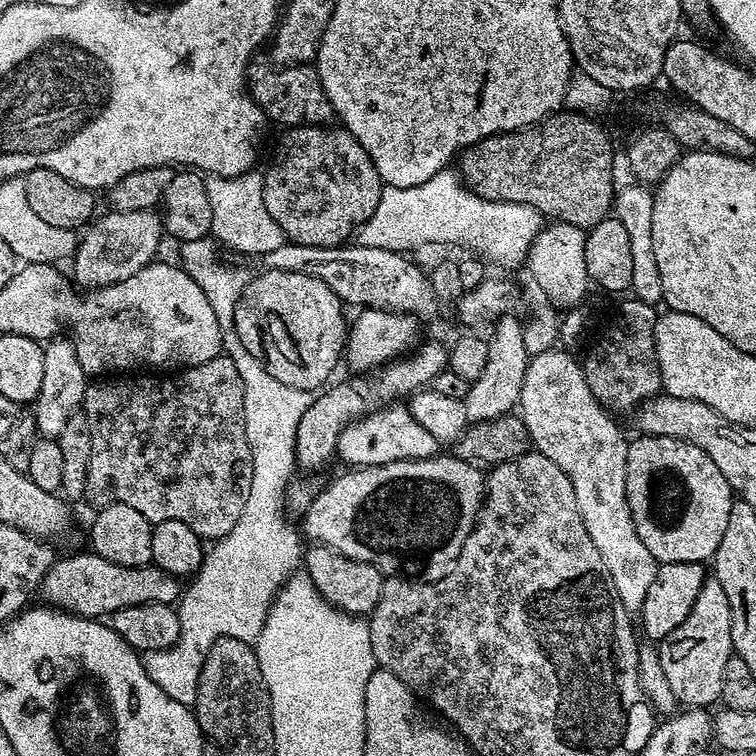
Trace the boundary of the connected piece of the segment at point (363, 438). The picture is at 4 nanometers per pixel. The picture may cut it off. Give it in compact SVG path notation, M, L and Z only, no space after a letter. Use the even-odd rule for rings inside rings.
M404 406L404 408L396 409L392 416L388 416L382 421L375 422L372 418L363 417L358 421L345 425L342 434L339 435L339 442L337 444L337 457L339 456L348 464L349 467L376 467L384 464L395 464L400 460L419 460L426 457L439 455L442 444L429 431L413 417L411 409Z

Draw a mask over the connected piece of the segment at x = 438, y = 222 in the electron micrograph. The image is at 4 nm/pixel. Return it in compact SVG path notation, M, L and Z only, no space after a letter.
M445 168L418 186L385 185L376 210L357 229L354 240L362 248L403 253L428 244L468 243L481 248L490 262L515 269L525 263L528 250L541 228L540 213L528 204L483 198L465 187L453 169Z

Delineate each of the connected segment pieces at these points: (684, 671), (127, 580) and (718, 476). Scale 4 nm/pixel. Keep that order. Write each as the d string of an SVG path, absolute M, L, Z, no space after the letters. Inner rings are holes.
M714 578L705 579L698 598L678 627L659 641L662 674L681 705L707 709L720 699L722 670L734 655L730 642L730 604Z
M91 550L77 556L57 559L49 572L45 572L38 584L44 591L45 605L57 610L71 612L85 618L104 618L126 606L143 604L175 605L182 596L182 584L177 577L155 566L127 568L96 555ZM105 615L105 616L104 616Z
M637 435L636 441L628 444L626 454L626 502L642 538L642 546L660 564L698 564L713 559L726 531L726 518L730 516L734 493L722 478L722 470L714 466L714 458L698 446L685 440L675 440L665 436Z

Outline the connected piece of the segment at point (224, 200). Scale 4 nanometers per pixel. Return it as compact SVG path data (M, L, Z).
M249 170L240 176L209 175L206 179L206 194L210 194L211 235L217 241L222 240L228 247L256 258L262 258L270 250L278 250L278 246L286 242L283 230L266 210L263 175L259 171Z

